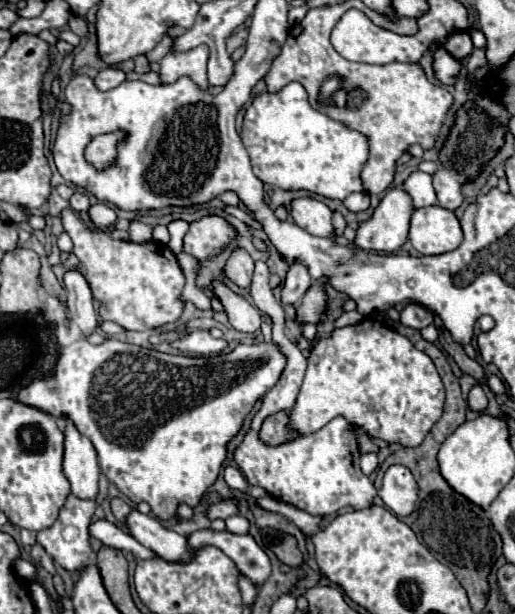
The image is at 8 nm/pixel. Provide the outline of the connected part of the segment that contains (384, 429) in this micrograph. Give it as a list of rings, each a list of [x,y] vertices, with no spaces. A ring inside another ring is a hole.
[[[364,318],[358,326],[336,328],[330,336],[320,338],[314,344],[314,350],[308,358],[306,378],[294,402],[294,408],[290,412],[276,412],[264,418],[258,436],[268,446],[280,446],[298,436],[306,436],[320,430],[336,416],[344,416],[350,424],[362,428],[372,438],[382,438],[400,446],[418,446],[442,416],[442,406],[444,384],[438,372],[434,370],[434,362],[430,362],[424,352],[414,348],[408,338],[396,334],[386,324],[374,318]]]

